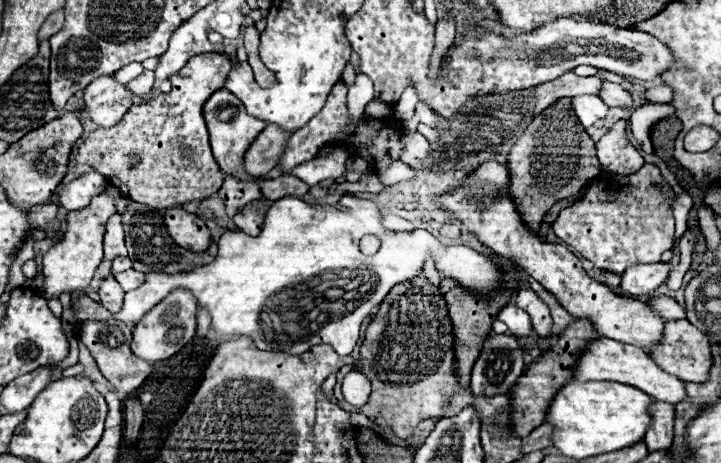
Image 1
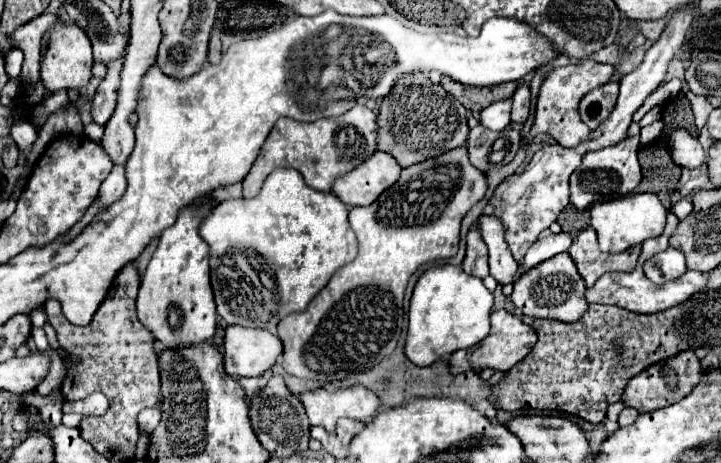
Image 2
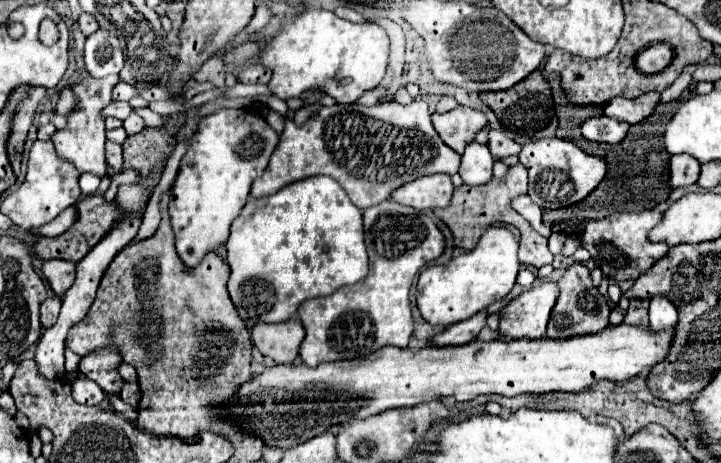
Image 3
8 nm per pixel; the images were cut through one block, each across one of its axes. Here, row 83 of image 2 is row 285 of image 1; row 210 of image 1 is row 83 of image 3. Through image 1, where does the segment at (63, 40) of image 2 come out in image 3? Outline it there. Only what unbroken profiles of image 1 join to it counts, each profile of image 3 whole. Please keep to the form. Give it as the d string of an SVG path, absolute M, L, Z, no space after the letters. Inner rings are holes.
M82 74L80 80L70 76L72 90L78 96L76 108L66 116L68 124L62 130L56 130L52 136L52 142L56 146L56 152L70 160L80 172L92 172L100 178L106 176L106 160L104 160L104 142L106 142L106 128L104 128L104 116L100 112L112 102L112 88L118 84L118 76L106 76L106 78L92 78L88 74Z

